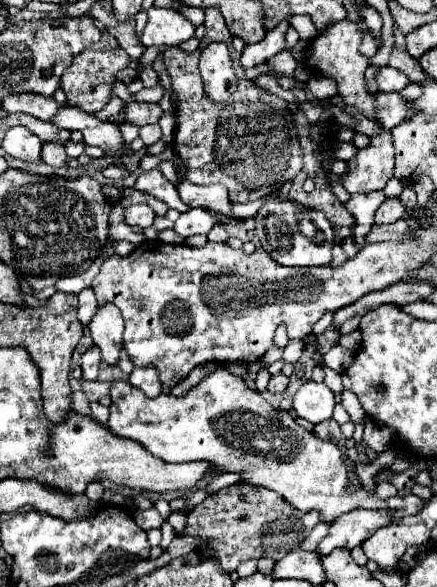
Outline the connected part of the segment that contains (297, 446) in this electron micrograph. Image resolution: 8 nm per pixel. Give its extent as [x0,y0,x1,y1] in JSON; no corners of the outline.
[109,366,389,522]

